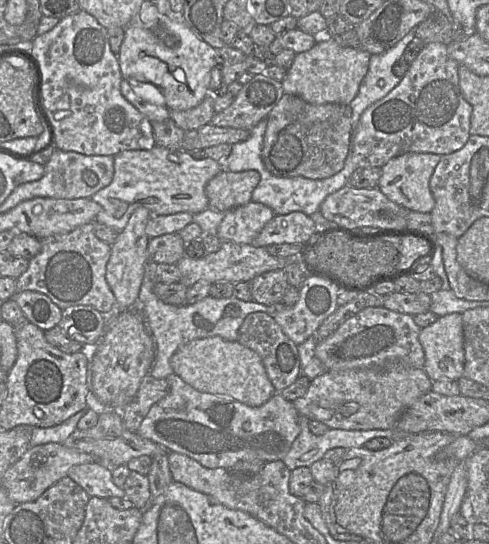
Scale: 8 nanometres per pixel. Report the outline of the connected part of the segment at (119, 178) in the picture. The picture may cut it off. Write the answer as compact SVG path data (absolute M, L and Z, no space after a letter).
M158 145L150 150L120 152L114 156L111 183L91 197L102 207L95 221L121 232L131 214L141 206L146 207L152 215L200 213L209 207L206 184L223 169L220 162L211 158L196 160L191 152Z

